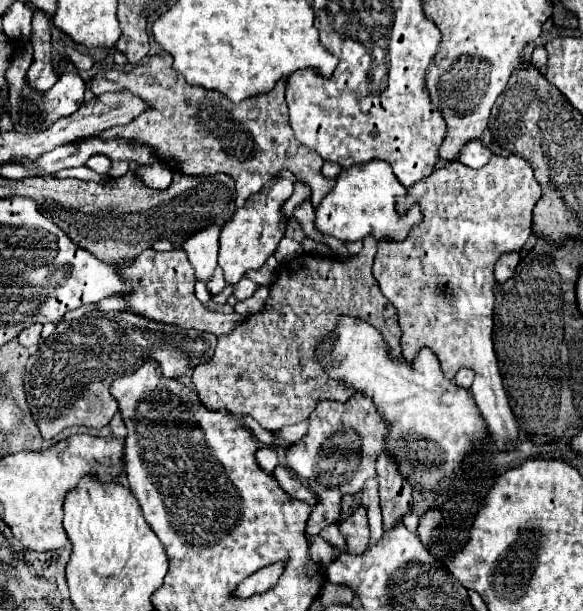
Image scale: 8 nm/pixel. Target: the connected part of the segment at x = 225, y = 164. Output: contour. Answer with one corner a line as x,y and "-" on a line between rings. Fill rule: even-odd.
161,52
151,56
147,66
139,66
131,72
99,70
91,76
91,92
121,92
129,90
141,98
147,98
153,108
145,110
127,126
111,128
101,134
103,140
123,136
137,140
155,150
161,162
169,164
173,172
201,176
201,174
227,174
237,184
237,208
241,208
249,196
257,194
269,180
281,170
291,170
299,180
307,182
315,194
315,206
333,190
335,180
321,174
323,160
311,148
297,144
293,136
287,102
285,82
279,82
271,92
255,98
247,98
239,104
221,102
221,94
191,86
185,78
171,68
171,56

